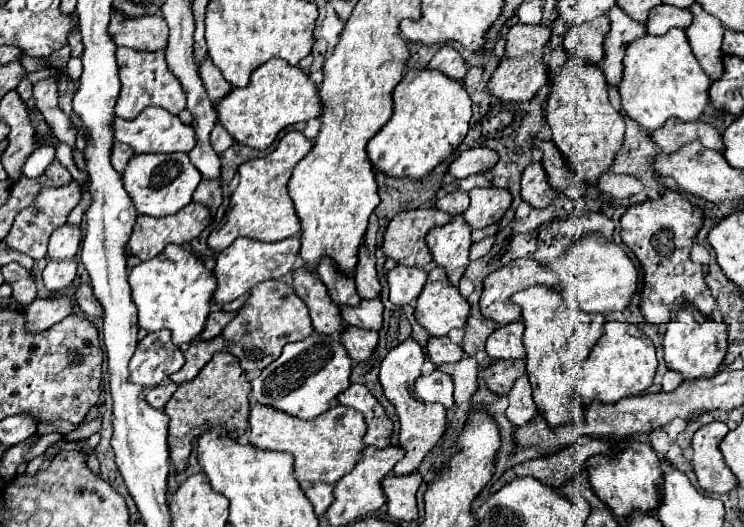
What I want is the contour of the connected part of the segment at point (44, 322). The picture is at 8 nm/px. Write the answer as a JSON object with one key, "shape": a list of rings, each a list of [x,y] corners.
{"shape":[[[59,295],[59,297],[45,297],[45,299],[35,299],[27,309],[25,309],[25,317],[27,317],[27,327],[33,333],[41,333],[45,329],[49,329],[51,325],[55,325],[57,321],[65,319],[67,315],[73,313],[73,303],[67,295]]]}

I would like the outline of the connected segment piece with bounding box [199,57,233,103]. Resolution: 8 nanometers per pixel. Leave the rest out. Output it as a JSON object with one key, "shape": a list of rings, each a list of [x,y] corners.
{"shape":[[[205,57],[203,65],[201,65],[201,69],[199,69],[199,75],[201,75],[203,85],[205,85],[207,93],[209,93],[209,99],[211,99],[213,103],[221,101],[221,99],[233,89],[231,83],[225,81],[225,77],[221,75],[221,71],[213,65],[213,61],[211,61],[209,57]]]}

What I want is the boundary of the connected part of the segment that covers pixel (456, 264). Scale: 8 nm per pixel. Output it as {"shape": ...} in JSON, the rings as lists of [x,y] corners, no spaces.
{"shape":[[[457,215],[451,223],[431,229],[427,235],[427,245],[433,255],[433,263],[443,267],[451,285],[457,287],[461,275],[469,265],[471,227],[461,215]]]}

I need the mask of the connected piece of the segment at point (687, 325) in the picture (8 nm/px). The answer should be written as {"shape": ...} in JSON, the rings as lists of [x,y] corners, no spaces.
{"shape":[[[693,305],[679,307],[673,319],[667,323],[663,335],[665,363],[671,371],[679,371],[685,379],[711,377],[719,371],[723,357],[727,353],[727,323],[717,323],[699,313]]]}

